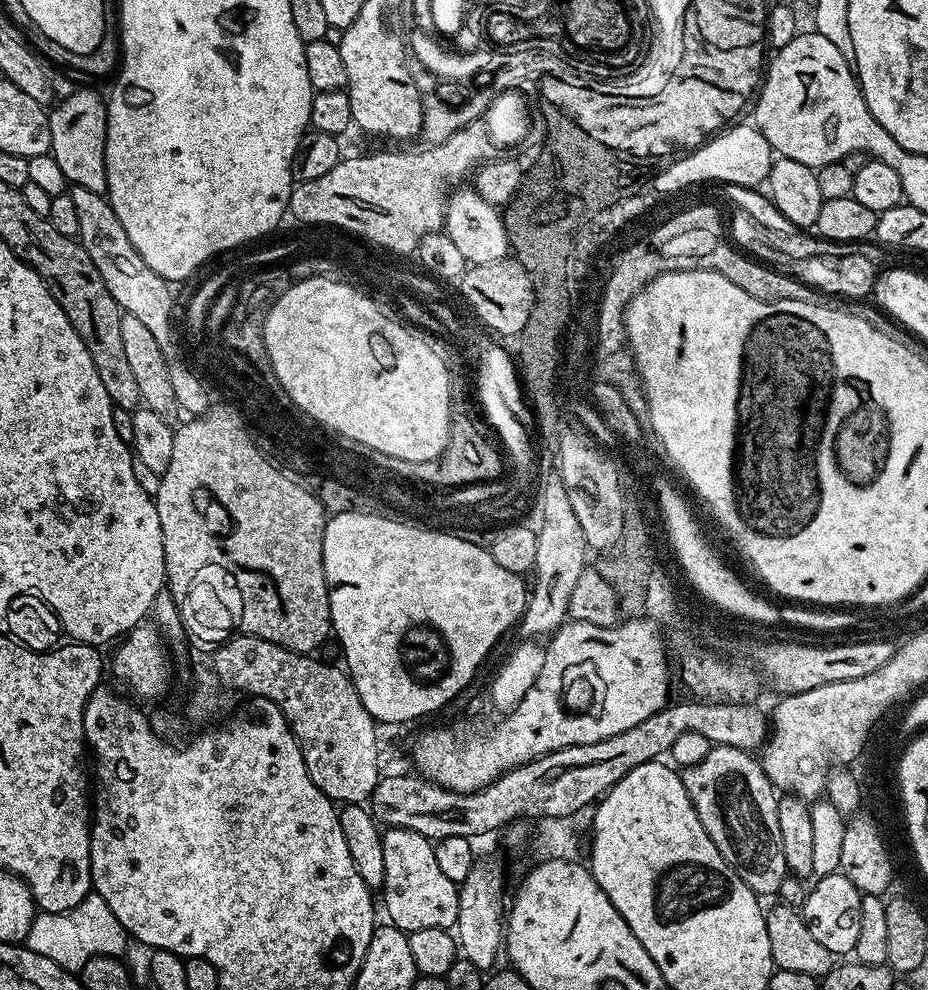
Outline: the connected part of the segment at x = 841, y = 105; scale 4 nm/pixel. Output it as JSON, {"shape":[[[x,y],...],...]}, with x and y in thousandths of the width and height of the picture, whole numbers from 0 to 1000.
{"shape":[[[877,30],[863,31],[847,46],[839,48],[835,56],[827,66],[821,88],[813,101],[814,128],[819,130],[833,155],[881,171],[891,166],[900,166],[906,161],[905,145],[941,152],[940,149],[946,148],[948,143],[958,140],[955,130],[941,119],[933,107],[919,66],[903,52],[899,42],[886,38],[886,34]]]}

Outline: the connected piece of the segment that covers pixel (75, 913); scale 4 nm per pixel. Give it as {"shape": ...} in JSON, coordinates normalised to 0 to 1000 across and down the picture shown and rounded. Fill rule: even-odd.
{"shape":[[[96,903],[87,913],[70,921],[43,921],[34,928],[28,951],[33,962],[54,968],[54,972],[79,984],[85,983],[86,978],[102,966],[128,967],[137,954],[140,954],[140,946],[127,927],[123,927],[123,919],[102,903]]]}

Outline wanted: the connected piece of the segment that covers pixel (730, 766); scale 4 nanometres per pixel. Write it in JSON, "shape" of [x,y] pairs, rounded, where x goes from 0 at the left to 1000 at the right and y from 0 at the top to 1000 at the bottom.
{"shape":[[[776,753],[768,754],[748,774],[736,777],[737,793],[739,802],[744,802],[744,810],[769,855],[782,867],[782,871],[788,877],[792,877],[794,883],[808,895],[810,900],[820,907],[839,902],[846,885],[850,884],[847,875],[847,867],[843,863],[843,838],[838,838],[838,807],[837,797],[833,796],[828,789],[827,782],[823,781],[822,771],[815,768],[809,759],[793,757],[791,754]]]}

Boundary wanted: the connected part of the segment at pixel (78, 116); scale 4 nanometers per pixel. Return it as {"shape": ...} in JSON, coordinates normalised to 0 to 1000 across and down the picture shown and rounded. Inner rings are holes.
{"shape":[[[86,89],[78,93],[65,106],[52,113],[52,126],[54,127],[54,156],[63,164],[67,176],[71,176],[74,187],[92,189],[107,195],[115,195],[116,177],[114,176],[114,131],[116,130],[116,107],[111,96],[107,97],[99,89]]]}

